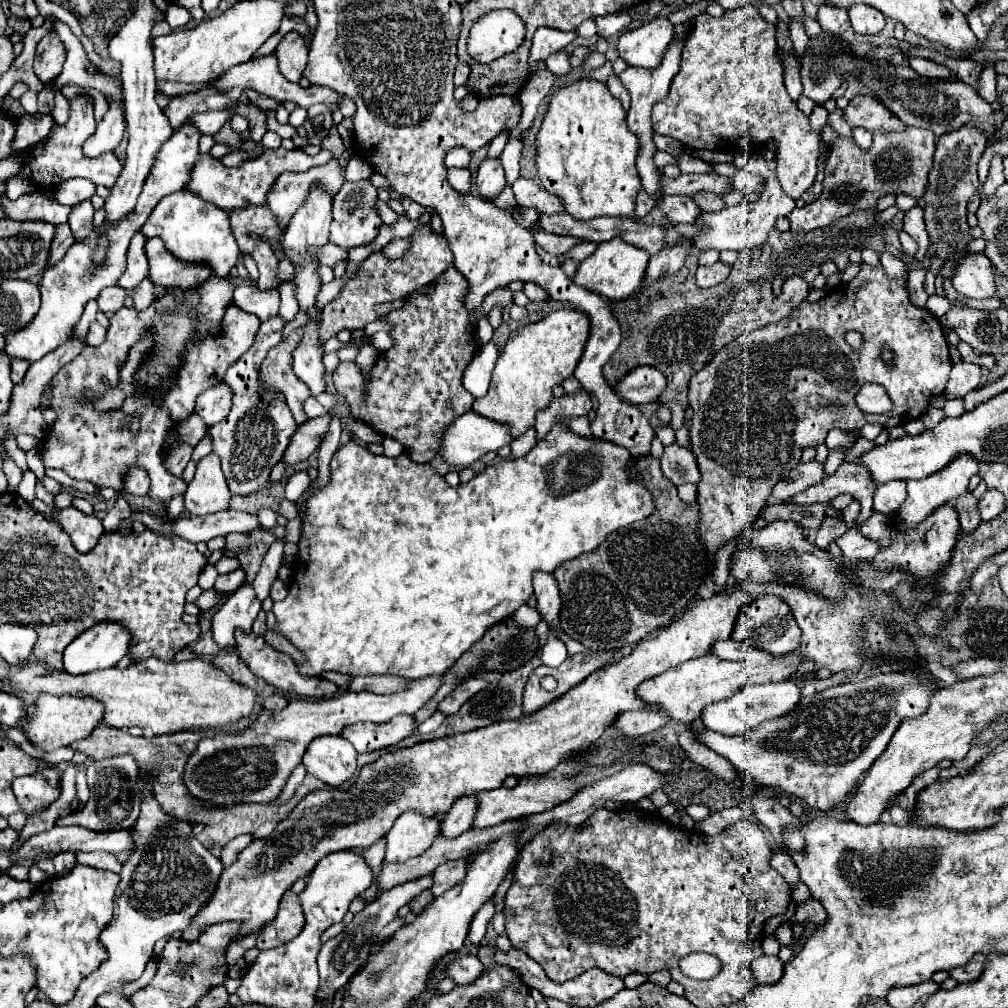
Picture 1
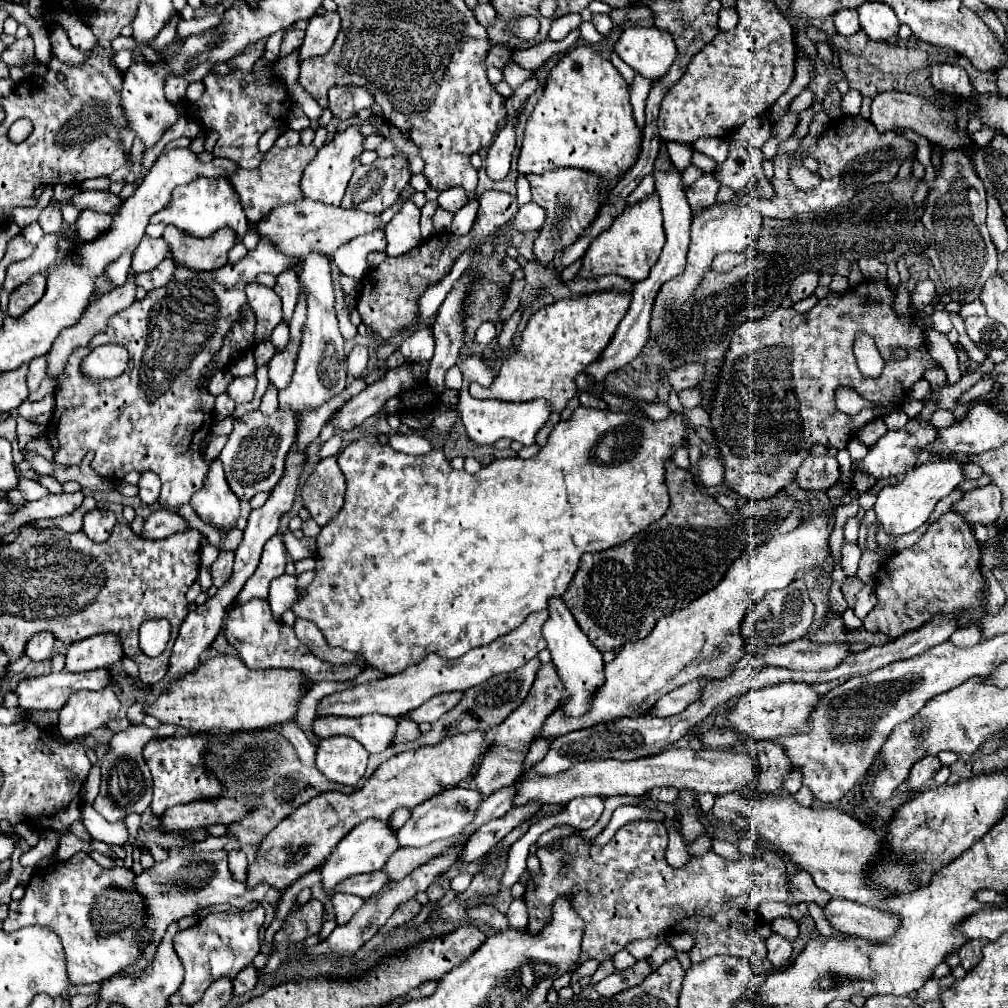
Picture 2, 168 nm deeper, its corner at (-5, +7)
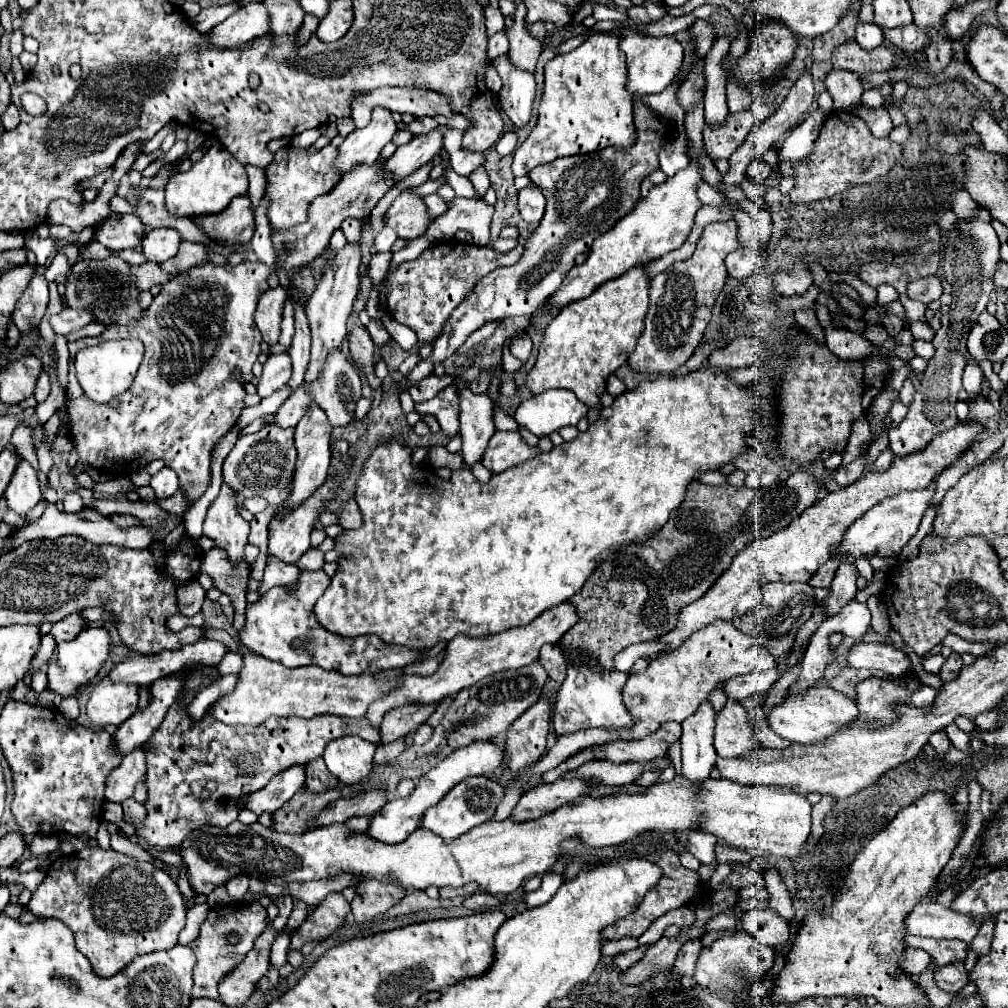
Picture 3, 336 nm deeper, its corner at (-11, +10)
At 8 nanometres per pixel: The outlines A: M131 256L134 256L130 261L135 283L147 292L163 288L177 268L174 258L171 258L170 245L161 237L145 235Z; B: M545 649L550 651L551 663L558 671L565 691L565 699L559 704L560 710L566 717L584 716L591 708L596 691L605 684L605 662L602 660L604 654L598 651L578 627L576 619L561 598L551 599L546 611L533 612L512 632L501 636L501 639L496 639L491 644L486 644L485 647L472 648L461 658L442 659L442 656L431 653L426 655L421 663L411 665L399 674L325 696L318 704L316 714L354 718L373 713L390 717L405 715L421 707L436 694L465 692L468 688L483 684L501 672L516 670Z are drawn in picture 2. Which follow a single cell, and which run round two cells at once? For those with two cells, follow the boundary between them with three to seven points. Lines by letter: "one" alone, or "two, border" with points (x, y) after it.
A: two, border (170, 257), (166, 257), (151, 269), (135, 275)
B: two, border (547, 609), (549, 618), (542, 626), (543, 639), (546, 642), (547, 648)

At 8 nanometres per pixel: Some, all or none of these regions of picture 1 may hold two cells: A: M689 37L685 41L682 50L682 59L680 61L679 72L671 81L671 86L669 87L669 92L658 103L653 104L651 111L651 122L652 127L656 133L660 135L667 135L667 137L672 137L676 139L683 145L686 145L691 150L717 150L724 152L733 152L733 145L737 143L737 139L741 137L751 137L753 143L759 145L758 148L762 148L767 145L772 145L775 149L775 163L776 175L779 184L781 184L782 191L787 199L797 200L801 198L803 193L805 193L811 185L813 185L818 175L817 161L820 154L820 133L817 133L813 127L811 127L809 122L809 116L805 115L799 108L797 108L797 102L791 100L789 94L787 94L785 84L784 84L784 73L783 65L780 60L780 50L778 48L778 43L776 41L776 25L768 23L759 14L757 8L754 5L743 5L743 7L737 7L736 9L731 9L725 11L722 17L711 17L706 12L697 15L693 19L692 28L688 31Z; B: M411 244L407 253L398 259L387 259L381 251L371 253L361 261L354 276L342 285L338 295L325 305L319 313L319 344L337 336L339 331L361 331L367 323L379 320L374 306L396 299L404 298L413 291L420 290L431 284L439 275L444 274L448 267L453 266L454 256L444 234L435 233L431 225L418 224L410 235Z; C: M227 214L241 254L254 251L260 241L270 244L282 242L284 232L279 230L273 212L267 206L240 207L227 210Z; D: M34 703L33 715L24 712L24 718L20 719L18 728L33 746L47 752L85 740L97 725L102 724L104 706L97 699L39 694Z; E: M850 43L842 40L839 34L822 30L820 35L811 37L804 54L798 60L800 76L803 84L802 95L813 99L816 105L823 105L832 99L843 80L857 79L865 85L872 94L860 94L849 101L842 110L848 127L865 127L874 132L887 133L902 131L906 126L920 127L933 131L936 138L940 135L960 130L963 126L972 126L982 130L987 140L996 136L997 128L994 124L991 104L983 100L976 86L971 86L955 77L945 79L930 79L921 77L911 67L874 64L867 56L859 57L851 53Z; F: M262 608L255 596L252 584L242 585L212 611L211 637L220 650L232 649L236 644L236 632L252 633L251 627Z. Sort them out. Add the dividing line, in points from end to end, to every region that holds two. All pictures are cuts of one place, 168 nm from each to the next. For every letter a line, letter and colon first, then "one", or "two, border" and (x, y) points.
A: one
B: one
C: one
D: one
E: two, border (872, 93), (889, 109), (905, 126)
F: one

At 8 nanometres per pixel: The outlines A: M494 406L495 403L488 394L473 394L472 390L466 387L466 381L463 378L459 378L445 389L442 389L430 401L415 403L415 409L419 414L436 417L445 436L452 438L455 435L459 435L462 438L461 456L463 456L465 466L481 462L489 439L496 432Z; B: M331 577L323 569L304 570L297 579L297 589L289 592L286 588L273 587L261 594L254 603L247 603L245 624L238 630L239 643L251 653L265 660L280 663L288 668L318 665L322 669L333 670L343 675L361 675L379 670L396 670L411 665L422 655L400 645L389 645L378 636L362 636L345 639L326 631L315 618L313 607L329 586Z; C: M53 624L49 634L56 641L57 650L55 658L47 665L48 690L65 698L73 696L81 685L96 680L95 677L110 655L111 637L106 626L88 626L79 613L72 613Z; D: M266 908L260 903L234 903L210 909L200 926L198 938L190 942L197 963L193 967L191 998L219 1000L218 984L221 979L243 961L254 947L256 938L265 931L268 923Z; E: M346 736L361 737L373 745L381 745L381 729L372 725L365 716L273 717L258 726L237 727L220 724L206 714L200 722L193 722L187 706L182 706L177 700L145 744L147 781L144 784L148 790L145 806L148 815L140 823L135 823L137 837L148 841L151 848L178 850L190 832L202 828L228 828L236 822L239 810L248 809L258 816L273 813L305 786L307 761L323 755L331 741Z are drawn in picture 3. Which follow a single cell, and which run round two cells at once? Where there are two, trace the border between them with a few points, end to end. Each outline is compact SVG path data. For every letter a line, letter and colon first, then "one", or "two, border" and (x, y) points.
A: two, border (465, 387), (460, 387), (456, 391), (456, 420), (459, 434)
B: one
C: two, border (86, 624), (73, 638), (57, 644)
D: one
E: two, border (304, 765), (293, 764), (247, 795), (225, 797), (221, 802), (234, 805), (238, 810)

